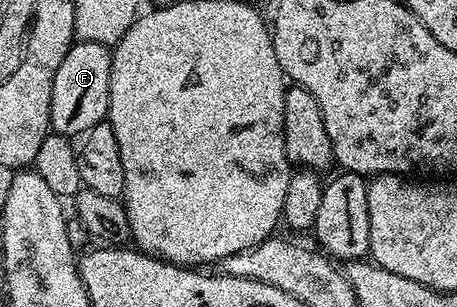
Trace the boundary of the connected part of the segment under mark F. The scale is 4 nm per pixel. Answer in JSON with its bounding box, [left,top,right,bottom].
[50,40,111,138]

